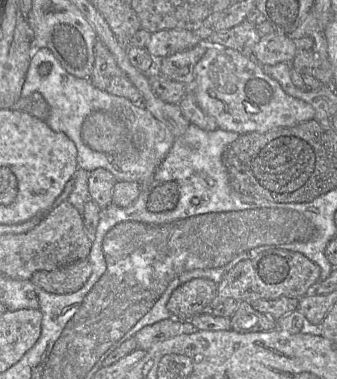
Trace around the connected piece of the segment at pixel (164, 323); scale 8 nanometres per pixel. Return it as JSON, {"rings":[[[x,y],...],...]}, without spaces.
{"rings":[[[168,318],[143,327],[134,335],[134,338],[137,342],[137,348],[147,351],[157,342],[196,331],[198,331],[197,328],[189,320]]]}

